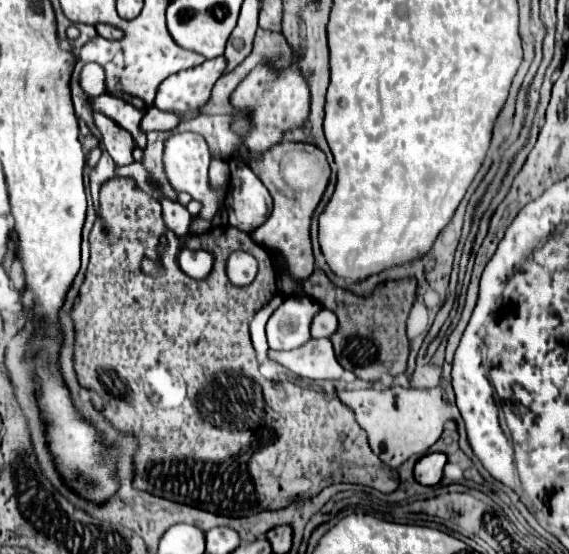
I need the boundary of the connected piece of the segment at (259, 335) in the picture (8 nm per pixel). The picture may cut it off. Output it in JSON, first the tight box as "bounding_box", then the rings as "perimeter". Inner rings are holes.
{"bounding_box":[251,295,285,357],"perimeter":[[[275,295],[267,305],[263,305],[257,313],[255,313],[255,317],[251,319],[251,341],[253,341],[253,347],[255,347],[255,351],[257,351],[257,355],[259,357],[265,357],[265,353],[269,351],[269,345],[267,345],[267,339],[265,339],[265,323],[267,323],[267,319],[271,317],[271,313],[273,313],[273,309],[283,301],[285,297],[283,295]]]}

